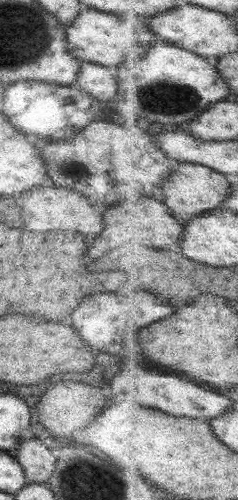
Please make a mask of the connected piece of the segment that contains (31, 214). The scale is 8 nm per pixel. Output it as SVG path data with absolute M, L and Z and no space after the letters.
M39 187L27 191L21 197L21 217L29 231L51 231L51 229L71 229L81 233L81 221L83 221L83 235L97 237L103 231L101 215L95 213L95 209L87 203L87 199L73 190L58 187Z

